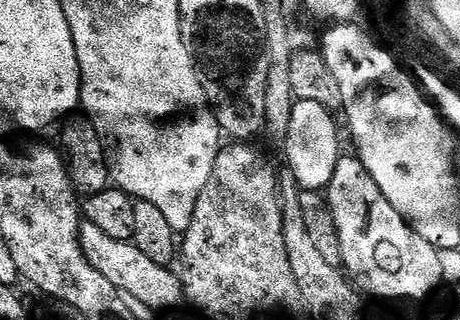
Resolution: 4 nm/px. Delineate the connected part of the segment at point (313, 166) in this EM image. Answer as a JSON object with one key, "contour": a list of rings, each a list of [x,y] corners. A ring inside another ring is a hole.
{"contour":[[[311,100],[294,101],[291,124],[283,139],[285,158],[289,161],[288,173],[293,175],[301,190],[324,191],[335,176],[335,164],[343,157],[341,138],[337,135],[337,122],[334,111],[323,108]]]}

